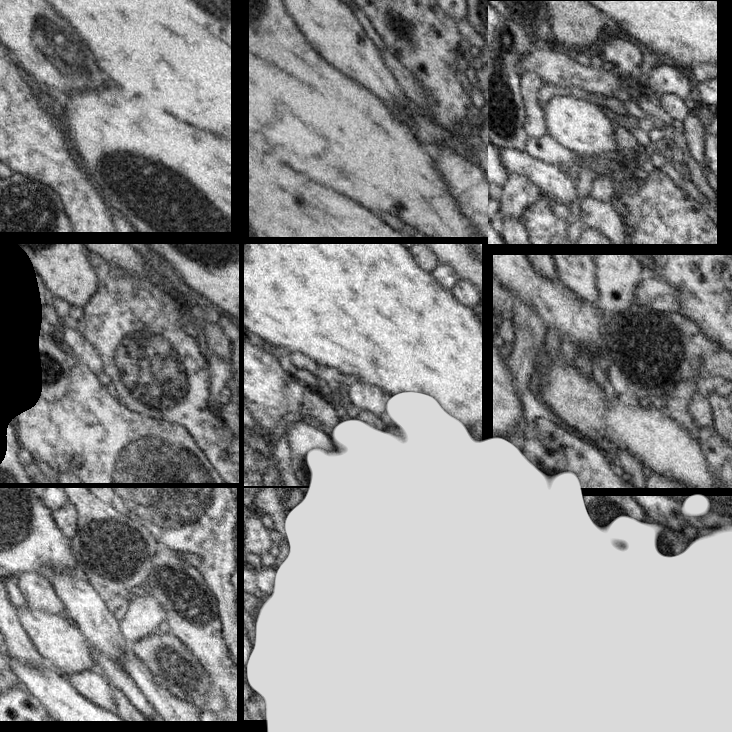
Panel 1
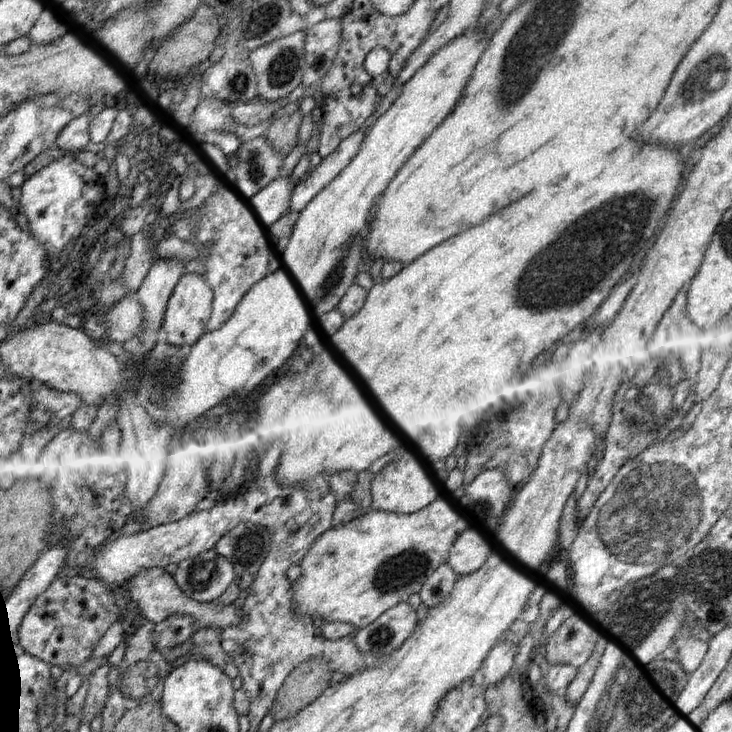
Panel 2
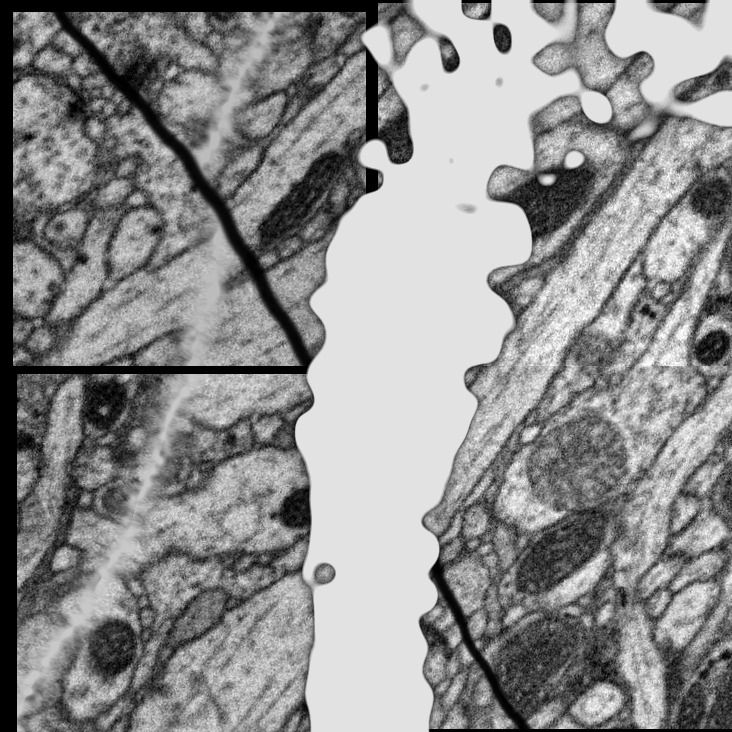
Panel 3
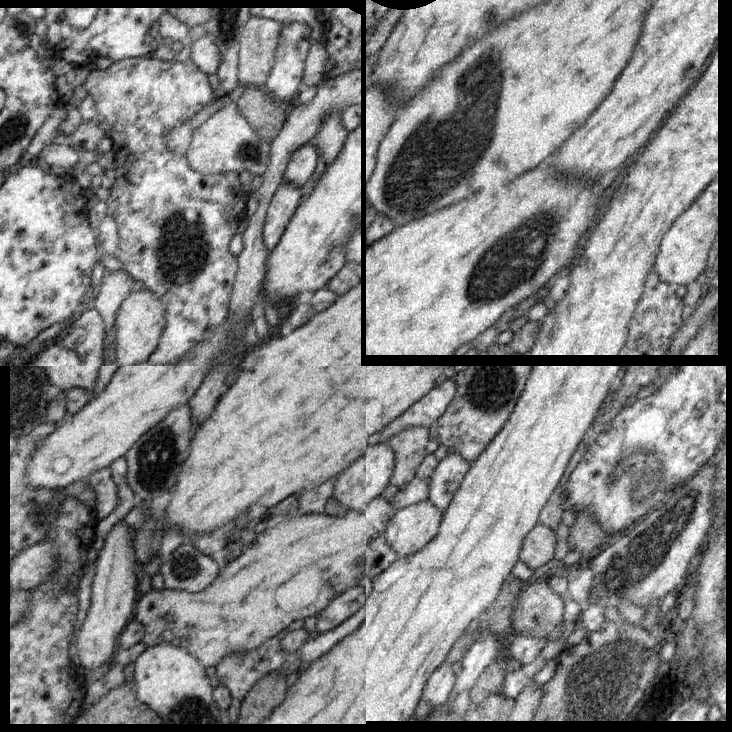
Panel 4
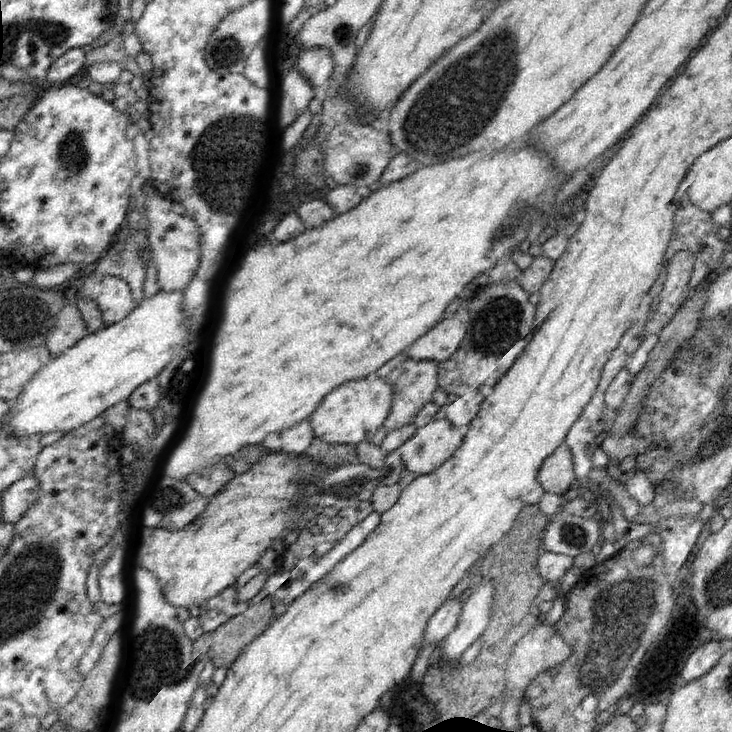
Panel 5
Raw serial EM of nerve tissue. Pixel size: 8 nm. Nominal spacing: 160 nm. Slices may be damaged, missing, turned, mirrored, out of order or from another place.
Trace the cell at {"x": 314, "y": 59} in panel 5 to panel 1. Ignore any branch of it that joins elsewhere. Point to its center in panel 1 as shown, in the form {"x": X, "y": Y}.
{"x": 558, "y": 188}

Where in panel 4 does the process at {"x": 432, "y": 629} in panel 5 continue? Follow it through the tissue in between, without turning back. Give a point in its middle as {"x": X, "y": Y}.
{"x": 438, "y": 693}

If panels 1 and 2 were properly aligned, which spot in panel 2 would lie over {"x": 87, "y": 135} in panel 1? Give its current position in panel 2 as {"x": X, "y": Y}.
{"x": 685, "y": 161}

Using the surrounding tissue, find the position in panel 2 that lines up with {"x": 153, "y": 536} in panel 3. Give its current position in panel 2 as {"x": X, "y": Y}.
{"x": 243, "y": 622}

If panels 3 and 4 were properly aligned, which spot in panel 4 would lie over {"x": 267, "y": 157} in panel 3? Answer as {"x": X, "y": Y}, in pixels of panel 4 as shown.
{"x": 291, "y": 217}

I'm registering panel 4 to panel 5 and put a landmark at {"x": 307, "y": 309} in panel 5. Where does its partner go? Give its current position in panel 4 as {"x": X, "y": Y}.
{"x": 327, "y": 380}

